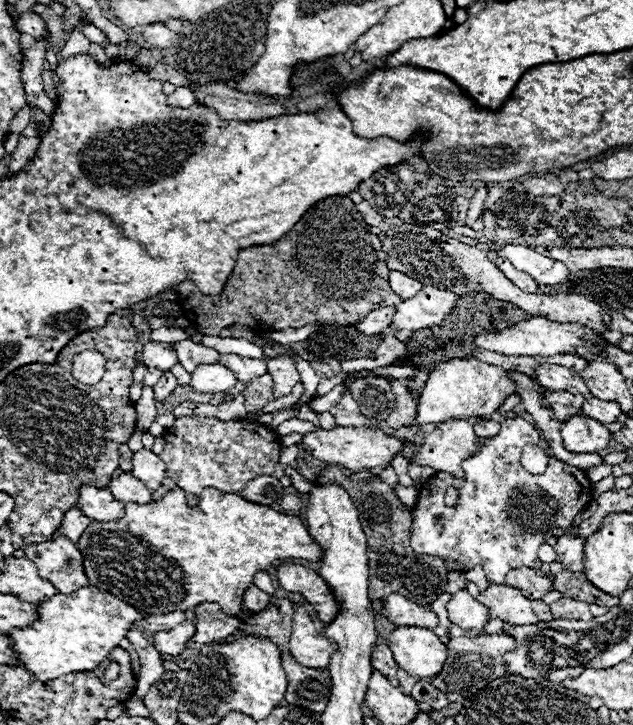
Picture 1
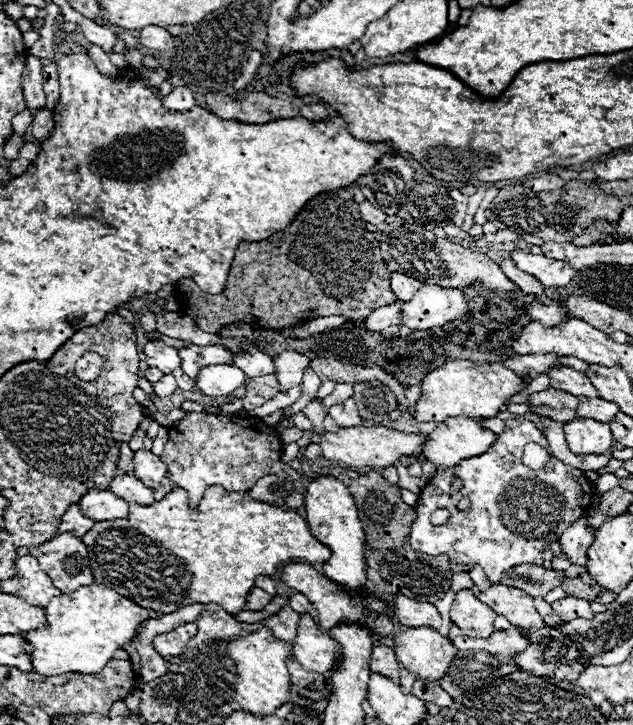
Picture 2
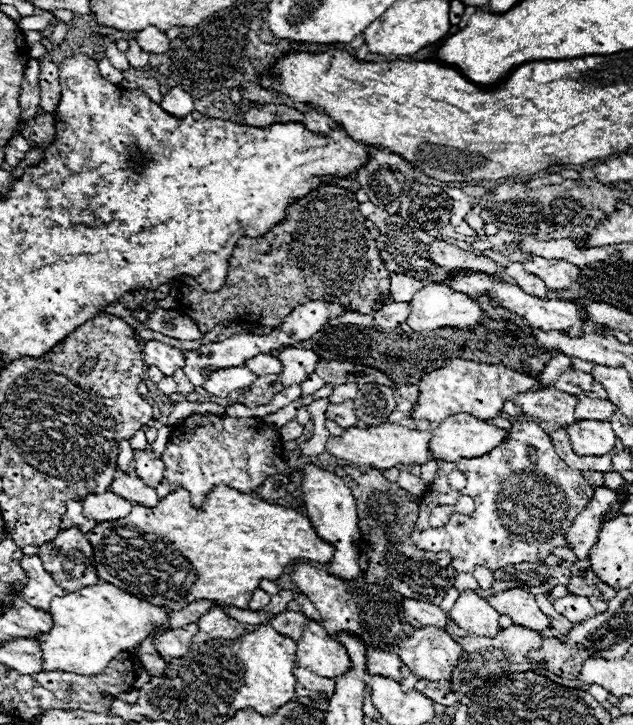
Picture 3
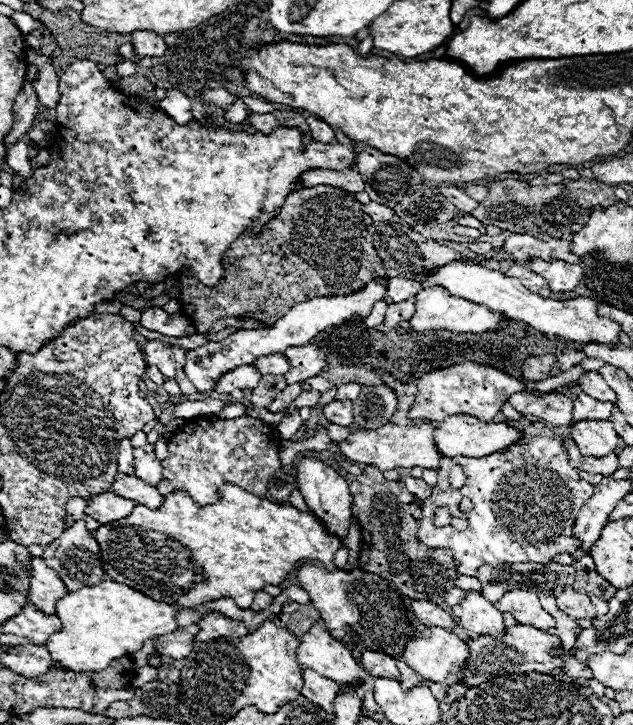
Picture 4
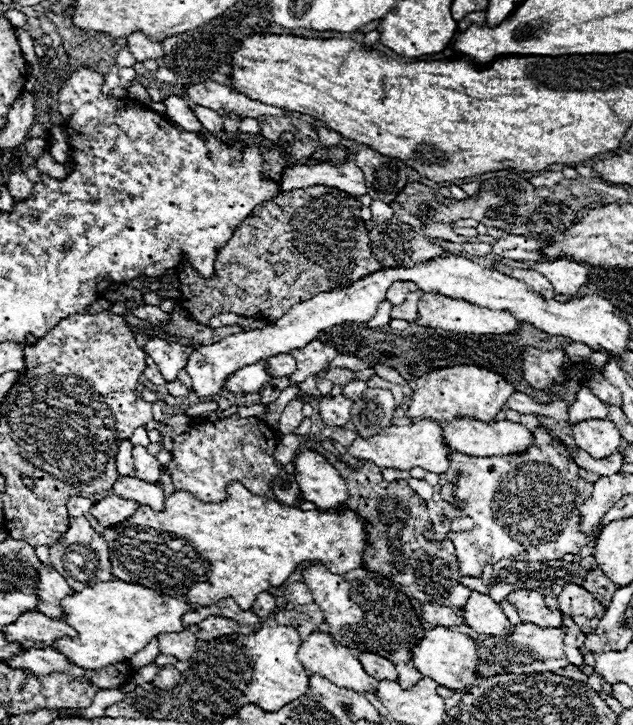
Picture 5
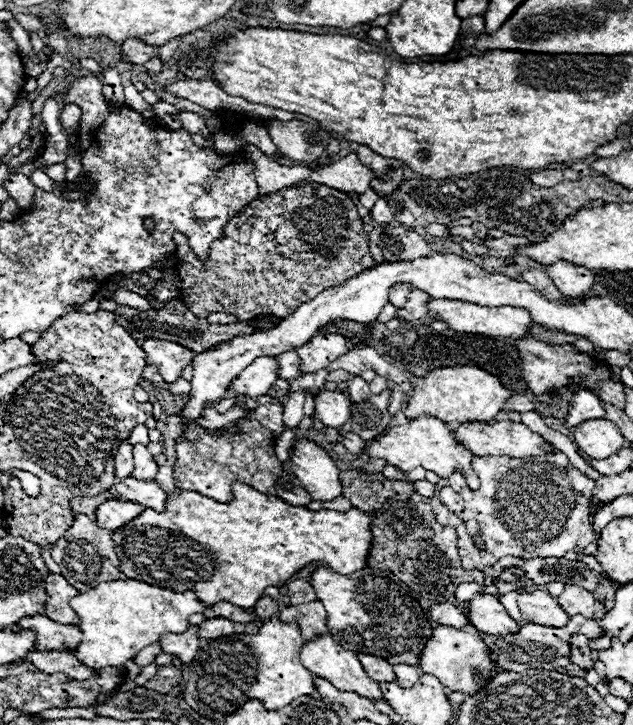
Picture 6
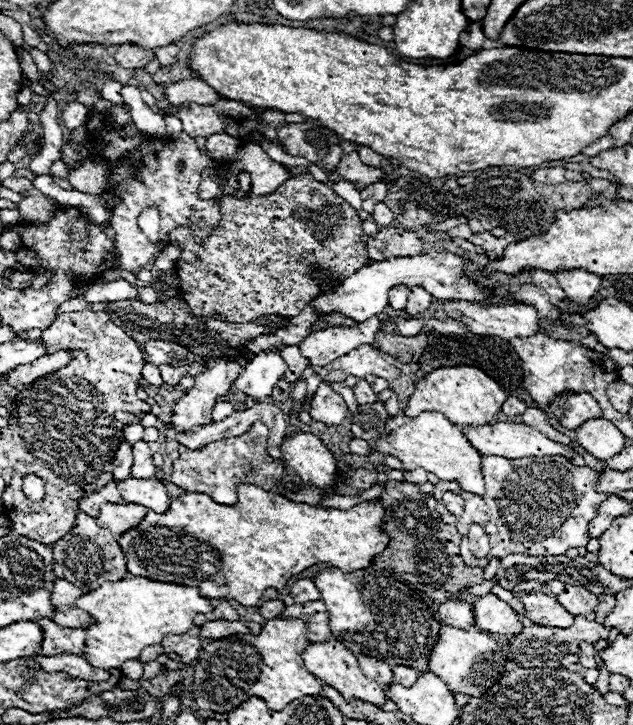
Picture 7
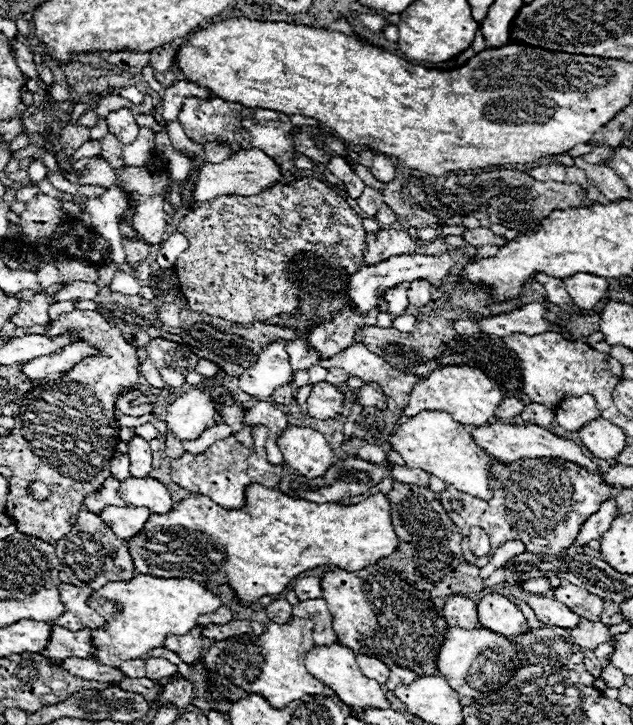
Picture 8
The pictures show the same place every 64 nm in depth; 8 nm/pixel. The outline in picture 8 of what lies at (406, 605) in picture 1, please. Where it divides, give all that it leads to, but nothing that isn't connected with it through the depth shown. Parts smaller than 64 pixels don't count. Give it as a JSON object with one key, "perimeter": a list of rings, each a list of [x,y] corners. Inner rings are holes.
{"perimeter":[[[450,596],[444,604],[442,616],[446,618],[448,626],[460,628],[482,628],[478,620],[478,604],[466,596]]]}

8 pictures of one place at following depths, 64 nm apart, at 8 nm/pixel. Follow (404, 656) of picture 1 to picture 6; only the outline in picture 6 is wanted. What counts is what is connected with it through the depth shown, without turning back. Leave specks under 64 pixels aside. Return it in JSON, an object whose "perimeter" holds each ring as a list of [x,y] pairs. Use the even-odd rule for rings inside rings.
{"perimeter":[[[438,626],[424,648],[420,668],[424,674],[434,674],[450,692],[476,694],[486,686],[486,680],[498,674],[496,662],[490,658],[490,650],[480,634],[468,634],[452,626]]]}

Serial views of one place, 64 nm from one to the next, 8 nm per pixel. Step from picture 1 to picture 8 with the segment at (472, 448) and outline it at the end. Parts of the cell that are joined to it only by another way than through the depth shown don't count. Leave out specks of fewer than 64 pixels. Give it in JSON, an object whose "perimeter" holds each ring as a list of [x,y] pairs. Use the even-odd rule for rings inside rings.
{"perimeter":[[[494,422],[494,424],[486,424],[486,426],[478,426],[472,428],[472,436],[476,438],[478,446],[482,446],[488,454],[492,454],[494,458],[500,458],[502,462],[516,462],[516,460],[524,460],[524,458],[564,458],[568,462],[576,462],[578,466],[584,466],[586,470],[598,472],[600,468],[598,464],[594,464],[588,456],[584,456],[582,448],[568,440],[566,436],[558,436],[550,430],[544,430],[540,426],[528,424],[528,426],[516,426],[516,424],[504,424],[504,422]]]}

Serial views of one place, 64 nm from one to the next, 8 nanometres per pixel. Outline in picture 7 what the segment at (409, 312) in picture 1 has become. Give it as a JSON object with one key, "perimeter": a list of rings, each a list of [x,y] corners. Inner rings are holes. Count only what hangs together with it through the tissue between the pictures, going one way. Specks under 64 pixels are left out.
{"perimeter":[[[448,302],[446,314],[454,320],[462,320],[470,332],[500,336],[504,340],[514,336],[532,336],[540,330],[538,312],[534,306],[480,306],[470,302]]]}

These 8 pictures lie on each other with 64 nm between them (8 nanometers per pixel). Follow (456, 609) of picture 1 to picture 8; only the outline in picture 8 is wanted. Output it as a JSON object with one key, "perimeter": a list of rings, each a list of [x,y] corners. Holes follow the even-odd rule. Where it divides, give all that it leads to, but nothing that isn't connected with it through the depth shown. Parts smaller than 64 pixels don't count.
{"perimeter":[[[486,594],[478,602],[478,618],[484,628],[502,636],[518,636],[530,630],[522,610],[502,594]]]}

